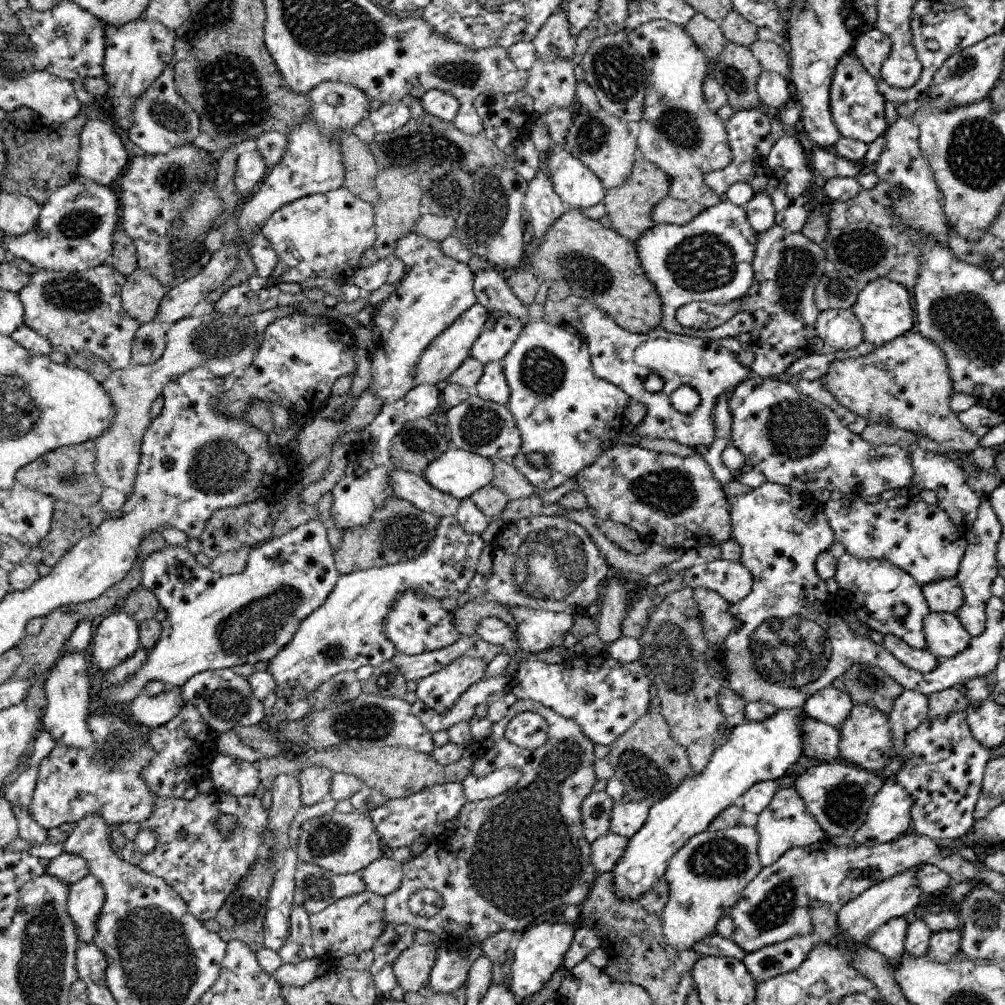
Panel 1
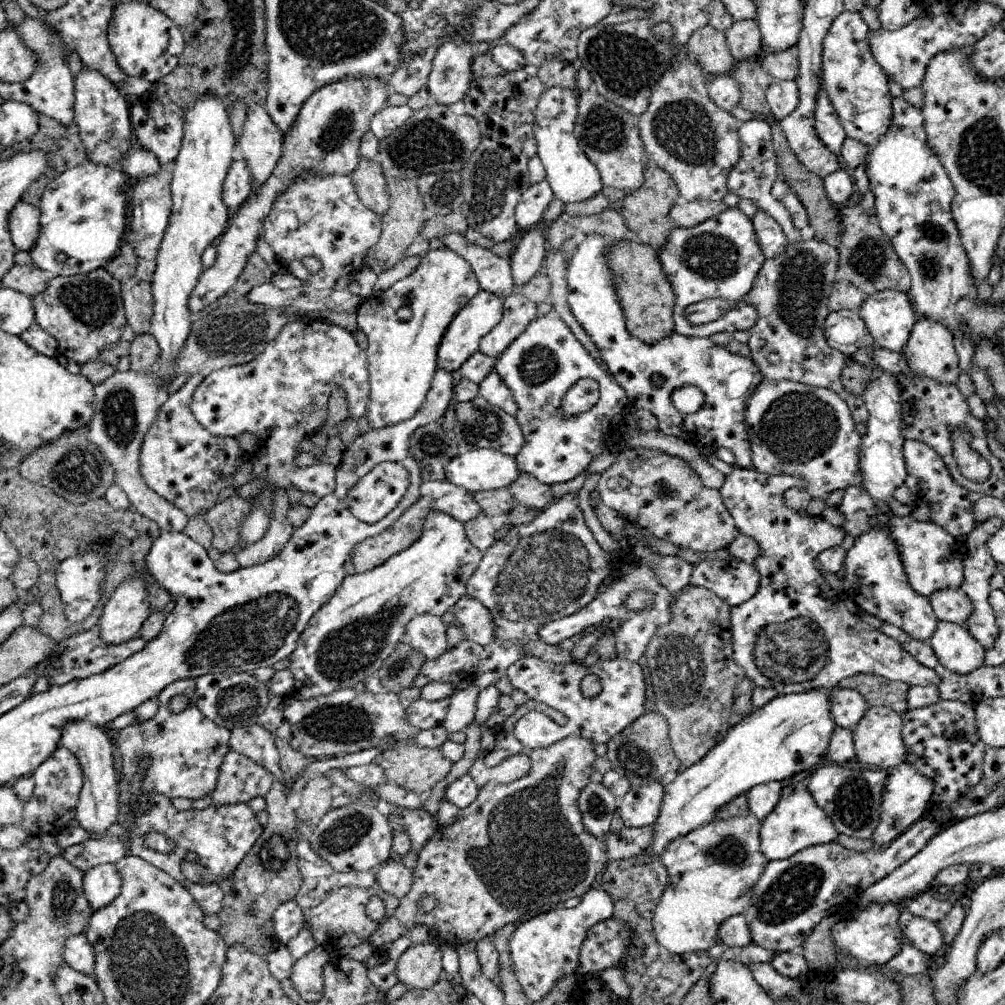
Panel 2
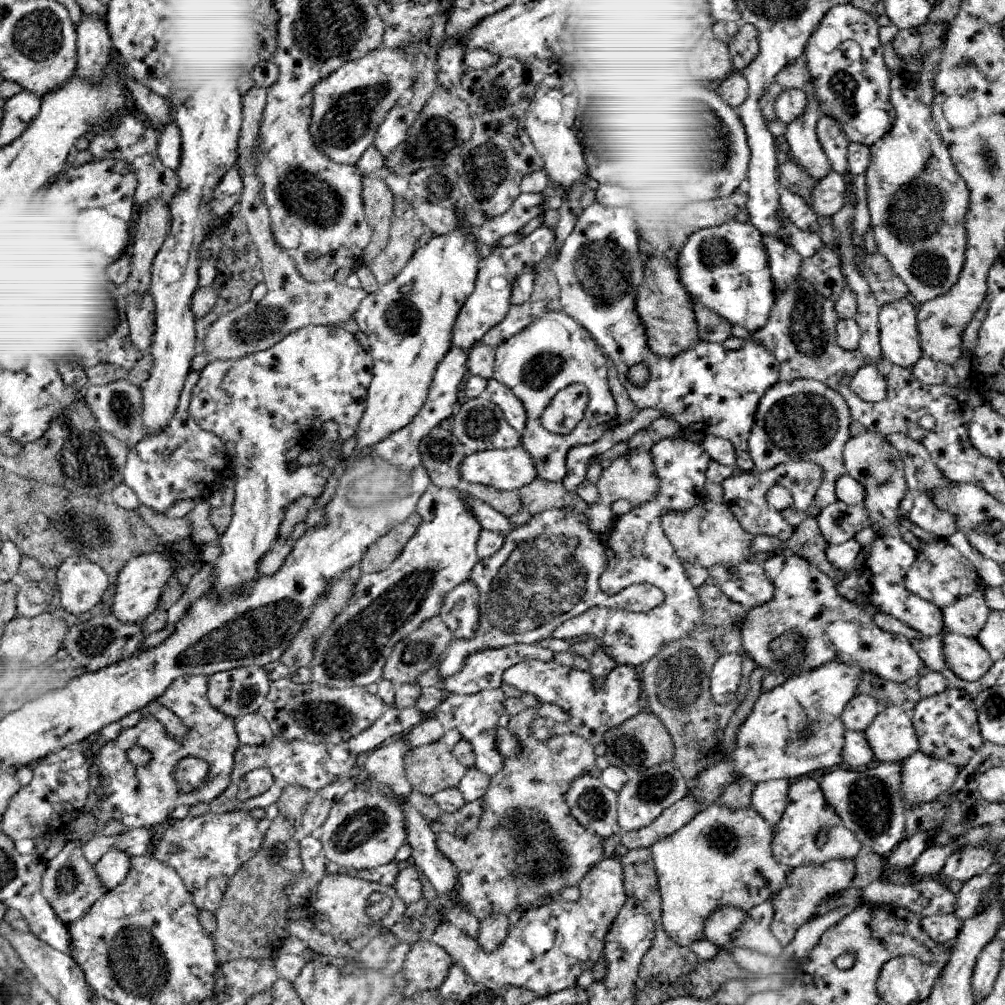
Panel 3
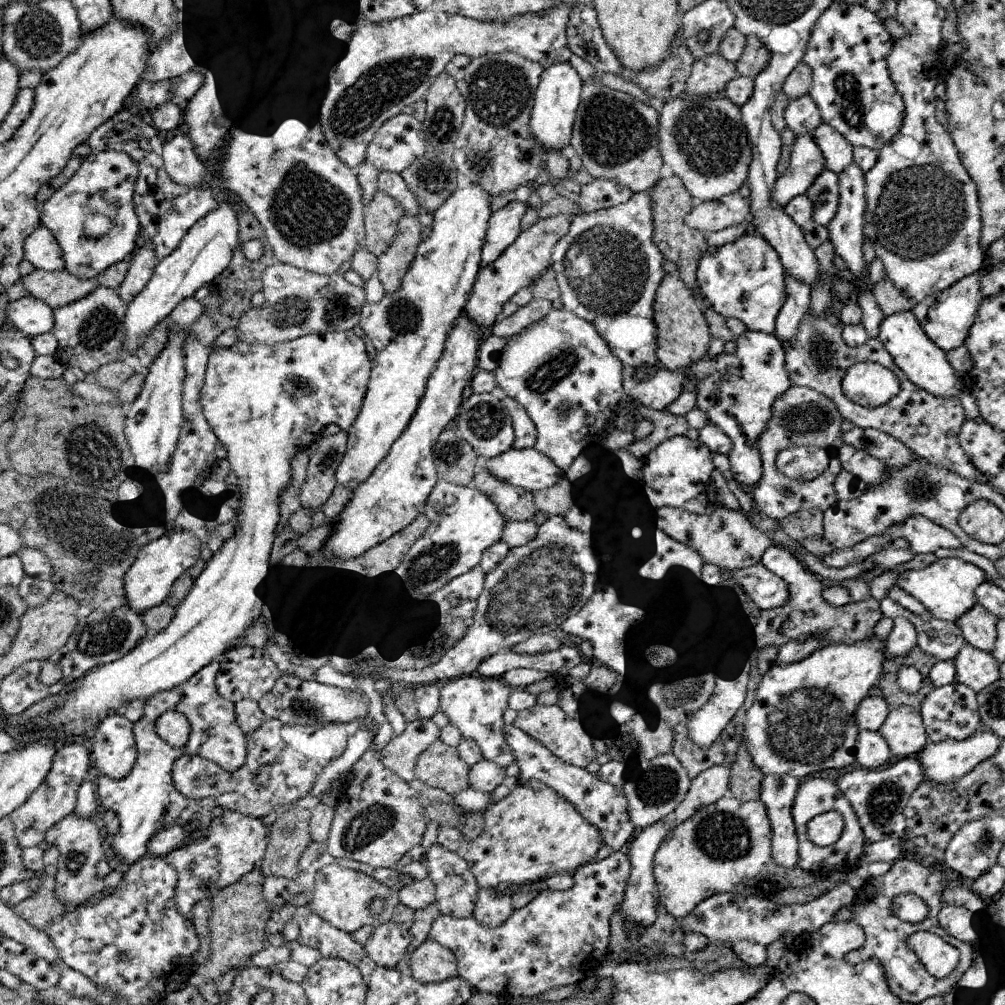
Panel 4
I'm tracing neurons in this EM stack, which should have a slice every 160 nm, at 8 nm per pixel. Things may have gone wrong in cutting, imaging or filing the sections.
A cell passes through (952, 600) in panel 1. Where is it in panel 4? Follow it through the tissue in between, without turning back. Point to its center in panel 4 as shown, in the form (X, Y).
(979, 626)

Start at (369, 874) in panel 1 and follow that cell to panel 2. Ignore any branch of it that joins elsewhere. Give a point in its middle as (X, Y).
(394, 878)

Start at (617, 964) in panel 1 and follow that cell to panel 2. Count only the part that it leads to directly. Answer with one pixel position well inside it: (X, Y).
(658, 980)

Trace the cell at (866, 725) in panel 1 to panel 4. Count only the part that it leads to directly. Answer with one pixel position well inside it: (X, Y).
(903, 730)

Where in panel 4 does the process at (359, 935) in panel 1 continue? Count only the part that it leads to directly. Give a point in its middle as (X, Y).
(342, 896)

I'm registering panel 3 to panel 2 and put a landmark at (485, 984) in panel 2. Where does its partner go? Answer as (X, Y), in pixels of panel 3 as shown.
(485, 984)

